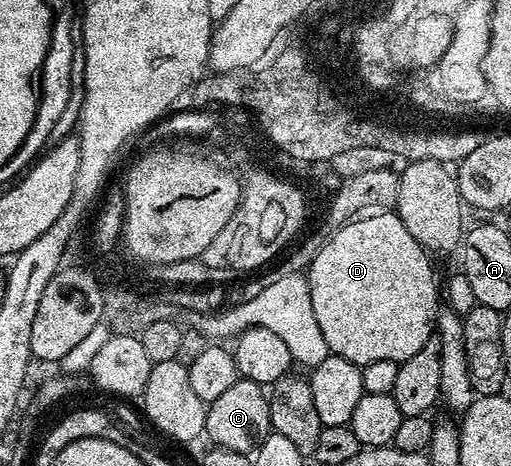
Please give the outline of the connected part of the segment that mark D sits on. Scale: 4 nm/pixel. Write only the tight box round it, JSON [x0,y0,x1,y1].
[308,213,440,367]

